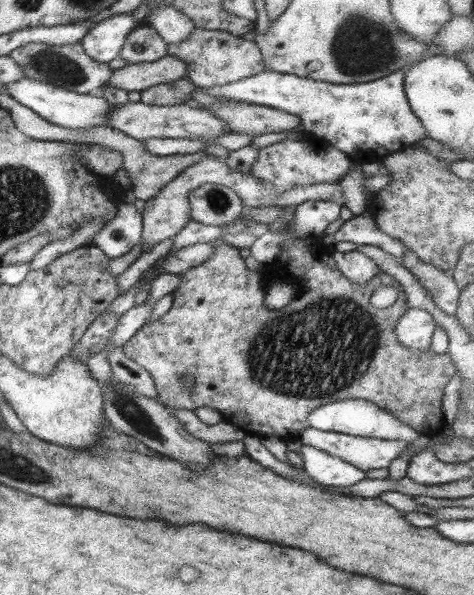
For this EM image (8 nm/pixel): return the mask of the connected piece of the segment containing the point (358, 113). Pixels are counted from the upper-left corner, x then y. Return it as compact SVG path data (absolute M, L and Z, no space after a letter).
M264 69L251 77L221 87L196 88L188 97L188 103L197 102L204 106L221 100L231 100L278 109L297 116L305 133L330 143L352 163L380 164L389 154L412 147L426 137L421 122L411 113L406 100L403 89L404 72L395 71L363 83L334 84Z

